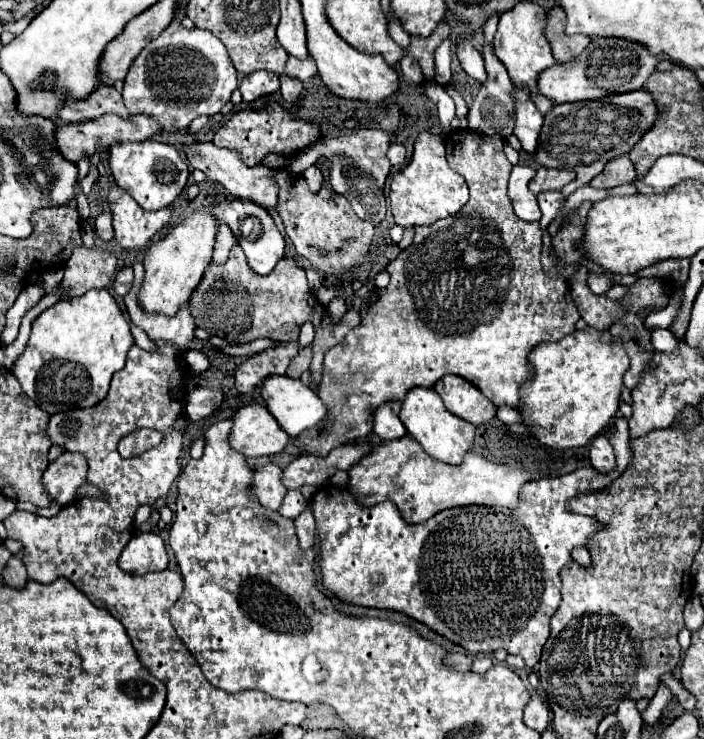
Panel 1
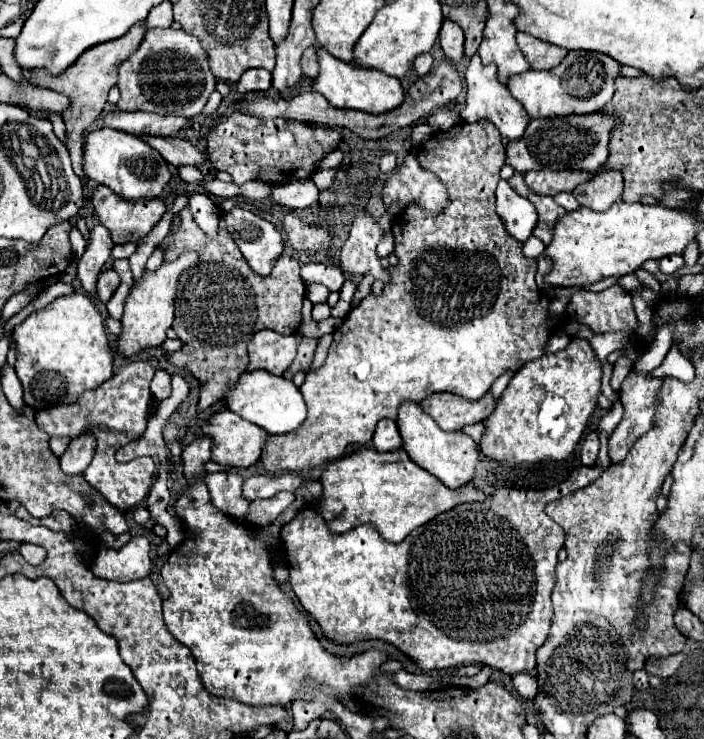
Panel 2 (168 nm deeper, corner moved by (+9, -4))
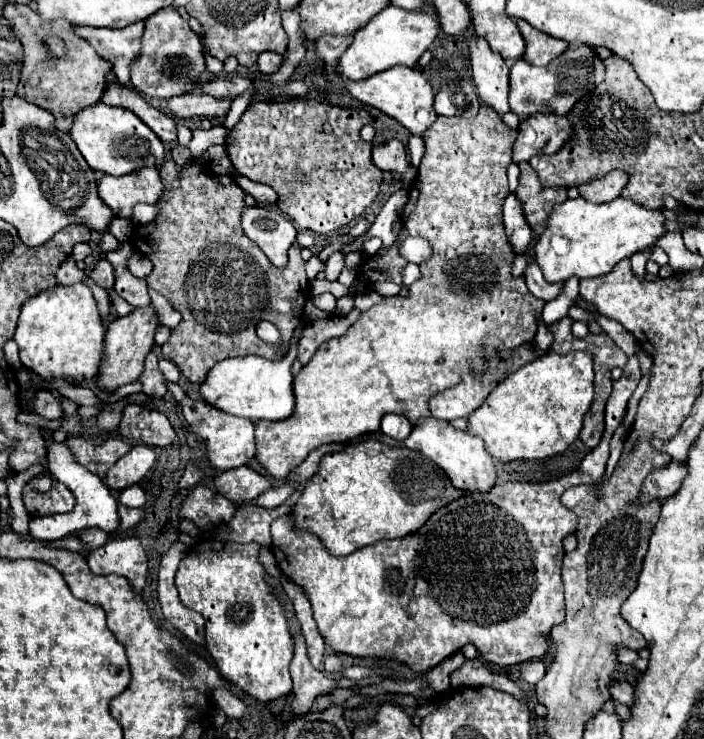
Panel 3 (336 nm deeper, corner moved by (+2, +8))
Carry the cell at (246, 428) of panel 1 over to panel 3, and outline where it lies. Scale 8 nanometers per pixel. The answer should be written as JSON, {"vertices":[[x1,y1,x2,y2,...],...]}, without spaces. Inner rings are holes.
{"vertices":[[169,384,169,390,177,404,181,406,181,412,191,426,191,430,201,438,201,442,207,448,207,462,217,468,217,470,231,470,247,464,255,456,255,424,249,422,247,418,237,418,229,416,221,410,213,410,209,404,203,400,191,400,177,384]]}

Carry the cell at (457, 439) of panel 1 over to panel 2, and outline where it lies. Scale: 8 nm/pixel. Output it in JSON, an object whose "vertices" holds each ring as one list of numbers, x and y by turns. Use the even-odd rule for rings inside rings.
{"vertices":[[412,400,402,402,402,406,398,408,396,424,400,428,400,436,404,440,404,450,408,452,408,456,418,466,434,474,438,480,442,480,446,486,458,488,474,478,474,466,478,462,478,446,468,434,440,430,440,426,422,410,422,404]]}

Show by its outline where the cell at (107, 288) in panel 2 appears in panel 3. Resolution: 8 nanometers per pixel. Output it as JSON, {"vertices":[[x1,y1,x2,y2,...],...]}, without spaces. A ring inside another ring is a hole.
{"vertices":[[101,258,101,260,97,260,95,266,91,268,89,278,91,278,97,286,101,286,101,288,105,288,105,290,111,290,111,288,113,288,113,282,115,282,113,266,111,266,105,258]]}

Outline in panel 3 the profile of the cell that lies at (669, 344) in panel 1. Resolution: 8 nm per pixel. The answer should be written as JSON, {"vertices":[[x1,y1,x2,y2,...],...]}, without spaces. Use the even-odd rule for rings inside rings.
{"vertices":[[651,246,651,248,645,248,645,250,641,250,641,252,635,252,635,254,633,254,633,258,631,258,633,270,635,270,635,274,637,274,639,278,643,278,643,276,645,276,645,264,647,264,647,260,649,260,651,252,653,252,653,246]]}

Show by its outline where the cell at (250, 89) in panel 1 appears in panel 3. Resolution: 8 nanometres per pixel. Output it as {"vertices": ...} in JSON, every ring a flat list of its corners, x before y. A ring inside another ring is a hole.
{"vertices":[[263,52,257,60,257,70,259,72,265,72,265,74,273,74,279,70,283,62,283,56,281,54,273,54,273,52]]}

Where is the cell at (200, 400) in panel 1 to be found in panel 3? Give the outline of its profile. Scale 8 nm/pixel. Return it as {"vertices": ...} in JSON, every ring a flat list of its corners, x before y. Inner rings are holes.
{"vertices":[[165,160,161,164,161,180,165,184,165,190,161,200,155,204,159,208,159,214,153,222,135,226,129,238,129,244,153,262,153,272,147,276,147,286,169,298,173,308,183,316,177,328,171,330,169,340,161,346,163,356,167,360,173,360,183,376,187,376,195,384,201,384,217,362,231,356,255,354,267,360,281,360,285,352,275,352,275,346,265,344,261,338,257,338,255,328,259,322,267,320,279,328,283,342,289,342,289,338,293,338,293,330,303,316,303,304,309,296,309,280,305,276,301,248,293,244,289,250,289,264,285,268,275,268,261,252,261,248,243,234,241,212,247,206,243,200,245,192,235,184,233,176,213,174,207,172,207,166,197,164,183,168,175,166,175,160]]}

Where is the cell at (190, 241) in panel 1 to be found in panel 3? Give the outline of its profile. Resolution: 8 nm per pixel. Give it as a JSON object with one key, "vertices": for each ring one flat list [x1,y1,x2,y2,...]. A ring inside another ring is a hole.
{"vertices":[[153,306,147,308,137,308,133,314,125,316,125,318,115,318,109,326,107,326,107,334,105,334,105,346,103,346,103,358,101,358,101,366,99,366,99,374,97,374,97,386,105,392,113,392,123,384,135,382,141,372,143,372,143,360,145,356,151,352,153,348,153,334,159,326,159,318,153,310]]}

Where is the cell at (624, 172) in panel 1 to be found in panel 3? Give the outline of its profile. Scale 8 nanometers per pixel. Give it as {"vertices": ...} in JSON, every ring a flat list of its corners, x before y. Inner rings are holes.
{"vertices":[[613,170,607,176,603,176,601,180,581,184,579,194,581,194,581,198,585,198,587,202,593,202,593,204,611,202,621,194,625,184,627,184,627,176,621,170]]}

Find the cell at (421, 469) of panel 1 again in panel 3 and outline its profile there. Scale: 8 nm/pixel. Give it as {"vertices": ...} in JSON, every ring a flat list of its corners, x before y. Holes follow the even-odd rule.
{"vertices":[[363,438,363,442,345,446,343,452,329,452,321,458,319,470,305,484,305,490,297,500,291,516,293,526,315,534,331,556,347,556,383,538,403,538,417,532,435,510,453,498,457,498,457,490,453,488,447,474,429,458,409,450,407,446,391,448,375,438]]}

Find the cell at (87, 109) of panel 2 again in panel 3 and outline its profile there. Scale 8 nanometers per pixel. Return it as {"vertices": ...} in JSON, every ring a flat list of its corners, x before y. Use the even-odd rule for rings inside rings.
{"vertices":[[7,2,3,6,3,16,13,20,13,32,23,42,25,60,23,60,23,72,21,82,16,90,16,95,37,104,43,110,53,112,55,126,61,132,67,132,71,128,73,116,83,110,85,106,91,106,99,102,103,94,103,86,107,84,111,64,105,62,85,40,77,38,71,30,71,24,67,20,41,20,35,10,31,10,27,4,19,2],[47,34,63,38,67,44,67,56,63,60,47,60,47,50,43,46,43,38]]}

